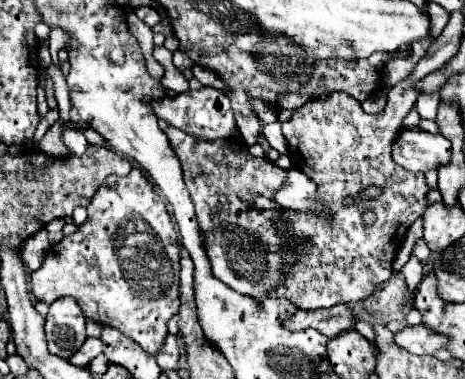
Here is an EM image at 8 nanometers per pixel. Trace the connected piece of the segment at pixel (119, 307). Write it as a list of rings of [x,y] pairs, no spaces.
[[[133,168],[127,176],[109,176],[101,188],[91,198],[87,206],[87,220],[79,224],[77,232],[65,236],[55,244],[39,270],[31,274],[31,294],[37,300],[51,304],[61,296],[71,296],[77,300],[79,308],[87,318],[93,318],[99,324],[109,324],[117,328],[127,338],[135,340],[147,354],[157,356],[167,338],[167,322],[177,314],[181,306],[179,298],[179,244],[173,230],[171,218],[157,190],[141,174],[139,168]]]

